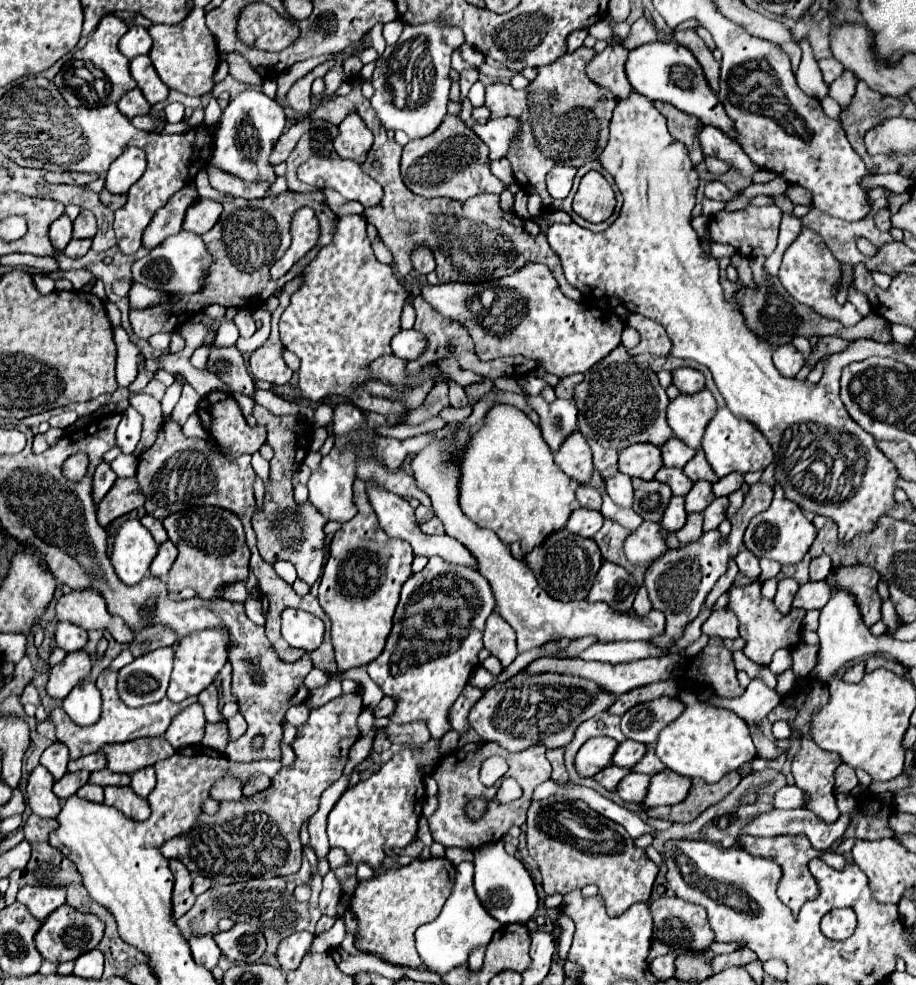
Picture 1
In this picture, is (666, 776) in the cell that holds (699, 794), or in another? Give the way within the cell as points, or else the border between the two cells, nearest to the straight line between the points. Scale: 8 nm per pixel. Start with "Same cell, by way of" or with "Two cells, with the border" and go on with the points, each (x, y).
Two cells, with the border (645, 808), (674, 806), (675, 804), (679, 804), (679, 802), (685, 800), (685, 798), (689, 795), (689, 790), (692, 786), (692, 779)

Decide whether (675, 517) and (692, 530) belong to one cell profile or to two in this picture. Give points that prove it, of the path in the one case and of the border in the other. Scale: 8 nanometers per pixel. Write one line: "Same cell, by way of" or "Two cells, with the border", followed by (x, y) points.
Two cells, with the border (668, 533), (677, 533), (679, 530), (681, 530), (681, 528), (683, 528), (683, 526), (685, 526), (686, 524), (688, 513)

